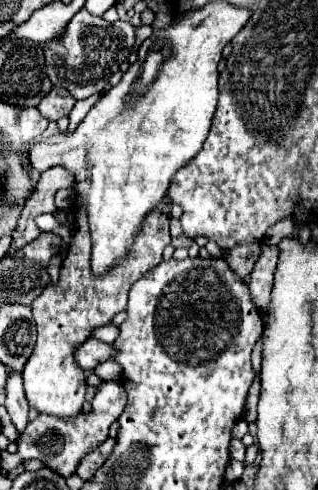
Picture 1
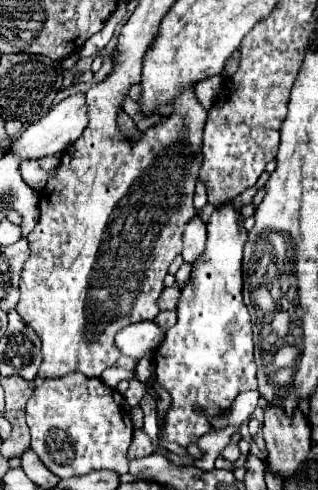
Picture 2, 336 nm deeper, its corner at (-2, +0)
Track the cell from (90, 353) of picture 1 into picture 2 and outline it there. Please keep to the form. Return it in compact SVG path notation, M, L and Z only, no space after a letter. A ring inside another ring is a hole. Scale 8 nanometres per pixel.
M153 320L135 322L117 332L115 344L121 350L121 354L141 360L145 356L151 356L155 352L155 348L159 348L165 332L167 330L161 328L159 324L155 324Z

